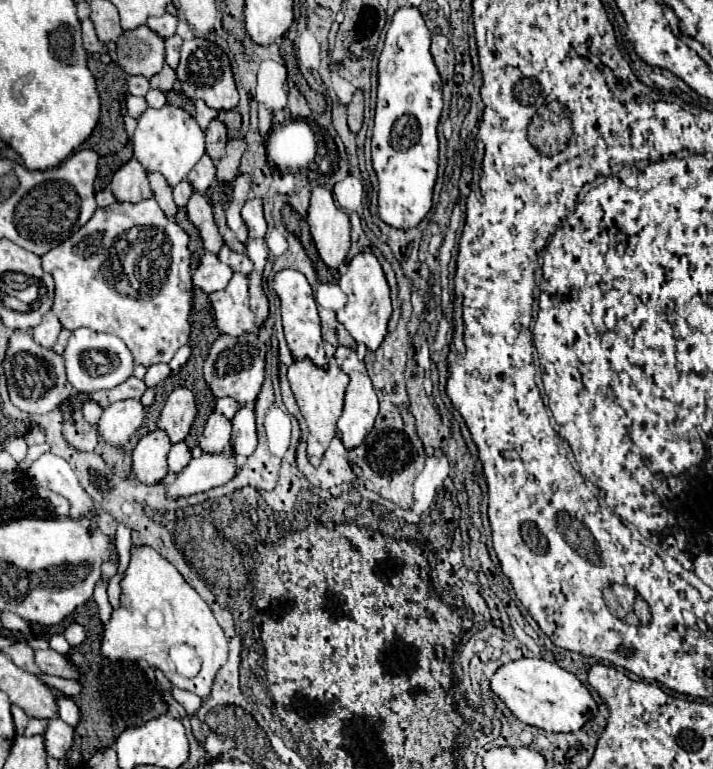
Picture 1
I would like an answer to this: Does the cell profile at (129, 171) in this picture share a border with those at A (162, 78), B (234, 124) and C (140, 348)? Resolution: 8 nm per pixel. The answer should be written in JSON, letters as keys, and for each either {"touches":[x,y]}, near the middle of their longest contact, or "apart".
{"A":"apart","B":"apart","C":{"touches":[134,201]}}

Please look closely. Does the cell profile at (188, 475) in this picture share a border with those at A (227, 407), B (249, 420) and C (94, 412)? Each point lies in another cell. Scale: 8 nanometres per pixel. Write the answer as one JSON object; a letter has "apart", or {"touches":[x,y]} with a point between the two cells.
{"A":"apart","B":{"touches":[233,448]},"C":"apart"}

